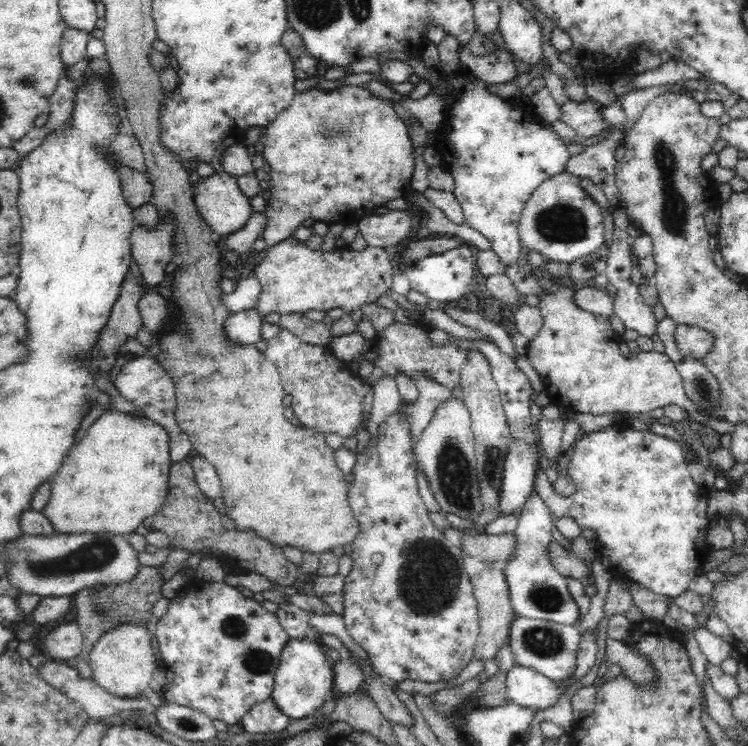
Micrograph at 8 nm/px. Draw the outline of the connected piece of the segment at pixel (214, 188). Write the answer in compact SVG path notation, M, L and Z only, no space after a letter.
M224 170L200 178L200 182L194 184L194 200L206 224L220 236L234 234L252 218L250 198L242 194L238 178Z

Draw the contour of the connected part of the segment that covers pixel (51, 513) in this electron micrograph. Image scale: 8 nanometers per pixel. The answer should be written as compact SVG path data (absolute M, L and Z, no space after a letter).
M118 410L104 412L92 428L86 432L78 446L72 446L58 472L52 476L52 492L42 508L42 516L54 528L58 536L72 534L100 534L110 532L120 538L130 538L146 518L160 512L168 496L168 472L170 472L170 448L168 432L150 418L130 416Z

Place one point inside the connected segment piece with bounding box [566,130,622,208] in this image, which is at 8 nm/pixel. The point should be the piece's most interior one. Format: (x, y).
(599, 162)

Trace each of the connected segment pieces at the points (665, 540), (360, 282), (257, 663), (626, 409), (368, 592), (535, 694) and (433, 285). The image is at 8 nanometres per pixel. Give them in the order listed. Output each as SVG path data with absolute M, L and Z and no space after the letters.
M608 426L604 430L598 430L598 432L590 432L590 434L580 434L580 438L576 440L574 444L576 452L574 452L574 458L570 462L570 478L574 480L574 484L578 486L578 492L570 498L562 498L554 492L554 486L548 482L548 476L546 472L540 468L538 474L536 474L536 492L540 494L542 502L552 510L554 518L556 520L562 520L562 518L572 518L580 530L592 530L596 532L598 536L598 546L602 546L600 550L600 558L610 558L610 570L616 574L616 576L622 576L622 578L628 578L630 582L636 582L638 586L642 588L650 588L654 594L662 594L662 596L668 596L668 598L676 598L680 596L682 592L688 590L690 586L690 580L698 574L702 574L702 568L710 556L710 542L708 542L708 528L712 524L712 518L710 518L710 494L708 490L700 488L694 484L694 480L690 478L688 470L686 470L686 458L684 458L684 448L674 442L674 440L668 440L664 436L658 436L654 432L636 432L636 430L630 430L626 426L622 426L622 430L614 428L614 426Z
M286 238L284 242L266 248L262 264L256 266L256 280L262 290L254 310L262 320L272 312L288 316L306 310L330 312L332 308L342 308L346 314L358 316L358 308L364 302L372 304L386 294L394 280L394 268L386 248L368 246L362 252L340 248L324 254L320 248L312 250L298 238Z
M190 580L190 584L170 602L166 618L158 622L156 640L162 650L162 668L168 672L168 684L162 690L166 704L190 706L212 720L234 726L240 724L256 704L272 698L280 656L290 636L280 628L274 614L266 612L254 598L244 598L240 588L228 586L226 582Z
M544 272L538 276L544 290L552 296L542 298L542 306L538 308L544 318L544 326L536 334L536 338L528 346L528 360L540 374L540 380L546 388L550 404L556 404L562 410L572 410L580 414L628 414L628 416L646 416L650 410L664 408L670 404L680 406L686 414L702 424L708 430L716 430L722 434L732 434L732 422L718 420L718 416L702 416L700 408L688 398L682 374L676 364L658 352L642 352L638 356L624 358L620 352L620 338L608 318L594 316L590 312L574 306L572 290L564 290L556 286L552 276Z
M394 412L392 416L388 416L382 424L380 424L380 438L378 442L372 440L370 448L358 456L358 462L352 470L354 480L350 484L350 508L360 524L360 532L358 532L358 540L352 544L352 572L346 576L346 584L344 584L344 624L348 634L352 636L352 640L368 654L368 662L374 666L374 670L386 678L392 684L404 682L404 680L412 680L412 682L426 682L426 684L448 684L450 680L456 680L464 668L470 664L470 660L474 658L474 646L478 642L480 636L480 614L478 614L478 602L474 596L474 586L472 586L472 578L466 574L464 568L464 556L462 550L456 548L450 540L446 540L444 532L434 528L434 524L430 522L430 512L426 510L422 498L420 498L420 490L418 490L418 480L416 480L416 458L412 454L412 446L410 446L410 432L408 432L408 424L406 418L400 412Z
M584 630L582 632L582 642L580 642L580 650L578 650L578 656L576 656L576 670L574 670L574 674L570 676L570 678L566 678L566 680L562 680L562 684L564 684L564 688L560 688L558 686L558 682L554 682L554 680L548 680L544 674L540 674L538 670L534 670L534 668L526 668L526 666L520 666L520 664L514 664L506 674L504 674L504 692L508 694L508 698L510 698L510 702L516 702L518 706L524 706L524 708L530 708L530 710L534 710L534 712L540 712L540 710L546 710L546 708L550 708L564 692L566 692L566 684L570 682L570 680L580 680L580 678L584 678L590 670L594 670L594 664L596 664L596 658L598 658L598 636L596 634L592 634L590 630Z
M460 244L456 248L450 248L442 254L432 254L426 256L422 260L410 262L404 270L404 276L408 278L410 286L414 292L422 292L426 294L430 300L436 302L458 302L460 298L464 298L468 292L472 292L472 282L474 282L474 248L470 248L468 244Z

